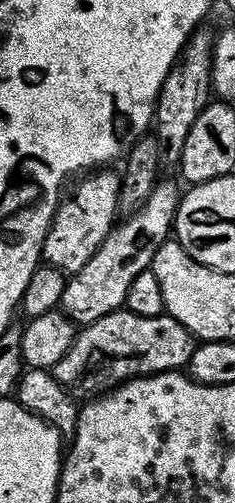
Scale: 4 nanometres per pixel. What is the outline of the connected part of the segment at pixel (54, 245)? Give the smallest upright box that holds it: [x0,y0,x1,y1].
[41,168,122,276]

